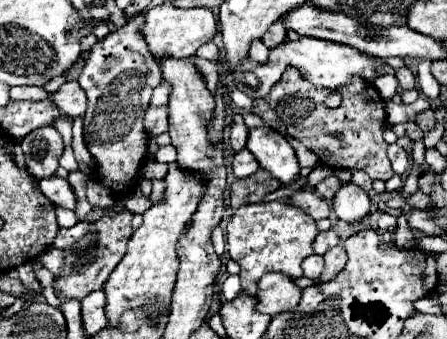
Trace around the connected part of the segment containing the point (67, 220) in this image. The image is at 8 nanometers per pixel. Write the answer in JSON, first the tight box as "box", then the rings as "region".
{"box":[55,206,79,226],"region":[[[57,206],[55,214],[57,214],[57,224],[59,224],[59,226],[75,226],[75,224],[79,222],[79,218],[77,218],[77,214],[75,214],[73,210],[59,208],[59,206]]]}

